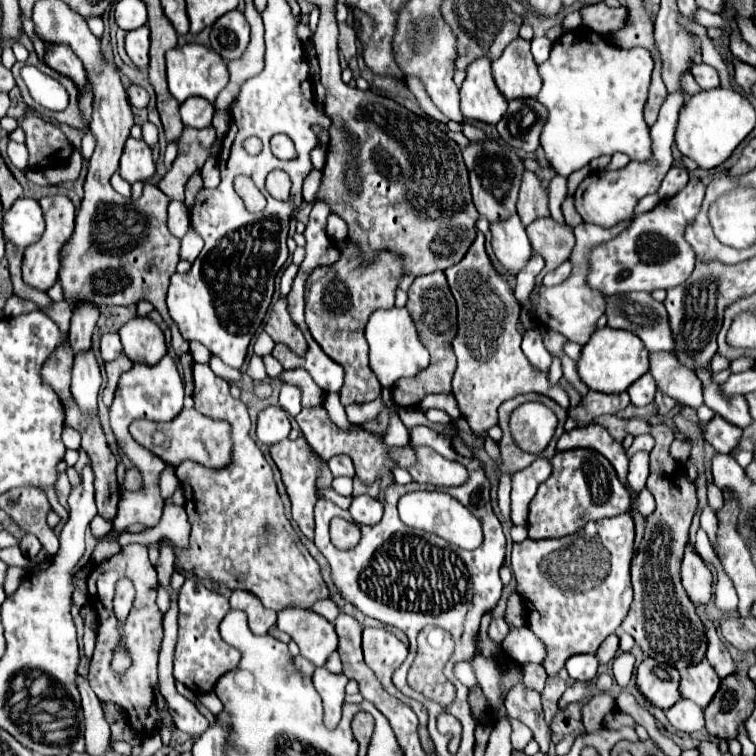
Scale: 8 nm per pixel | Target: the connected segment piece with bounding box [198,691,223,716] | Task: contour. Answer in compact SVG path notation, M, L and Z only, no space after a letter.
M213 691L203 695L198 695L198 699L215 716L223 710L223 704Z

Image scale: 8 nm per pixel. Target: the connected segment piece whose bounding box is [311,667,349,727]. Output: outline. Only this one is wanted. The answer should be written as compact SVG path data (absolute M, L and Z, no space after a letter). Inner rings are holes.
M319 667L319 669L315 669L311 681L313 681L317 693L323 699L327 727L335 727L341 719L341 705L343 705L343 697L345 697L345 685L347 685L349 679L343 673L333 675L325 667Z

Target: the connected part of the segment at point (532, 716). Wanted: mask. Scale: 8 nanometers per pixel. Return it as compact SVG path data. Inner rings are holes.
M523 679L511 687L511 691L505 697L505 707L507 713L519 721L523 721L531 731L535 741L541 745L541 751L547 753L549 749L549 739L551 739L551 729L543 721L543 711L541 711L541 697L535 689L529 689L523 685Z

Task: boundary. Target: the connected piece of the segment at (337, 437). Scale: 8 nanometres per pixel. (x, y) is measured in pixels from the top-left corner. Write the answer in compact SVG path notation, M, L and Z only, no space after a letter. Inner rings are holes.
M317 405L317 407L305 407L301 409L301 413L295 417L307 443L311 445L311 449L323 459L323 461L329 461L333 455L339 455L339 453L345 453L353 459L355 463L355 471L357 471L357 479L363 483L363 485L373 485L373 483L379 483L383 477L389 477L393 479L393 473L391 469L397 467L397 463L393 461L393 457L389 455L389 445L385 443L383 435L375 435L367 429L363 429L361 425L351 425L351 429L341 429L337 427L327 409L323 405Z

